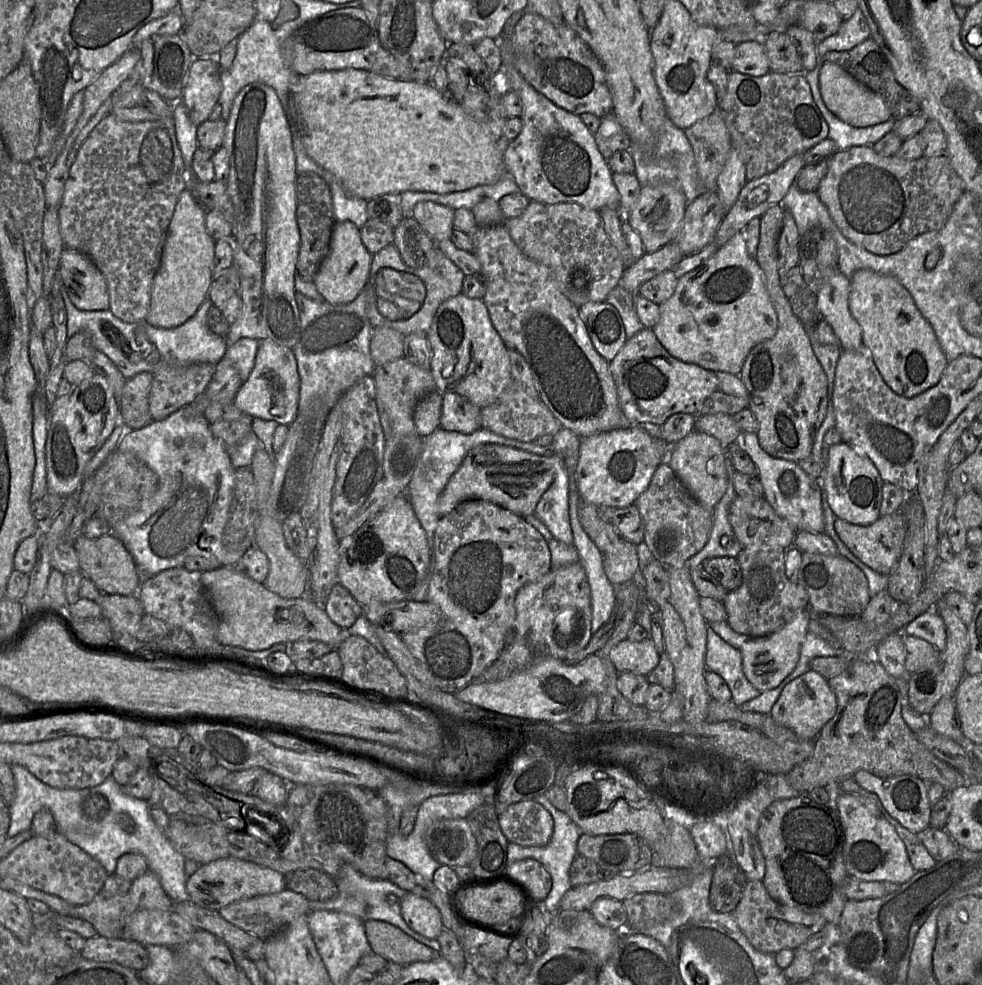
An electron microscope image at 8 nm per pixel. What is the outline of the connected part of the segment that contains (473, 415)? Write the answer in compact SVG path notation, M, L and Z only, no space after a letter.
M457 393L443 394L439 428L462 434L472 434L482 428L481 410Z

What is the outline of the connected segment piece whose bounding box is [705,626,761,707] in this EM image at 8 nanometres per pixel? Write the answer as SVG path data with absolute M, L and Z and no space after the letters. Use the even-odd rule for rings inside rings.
M709 626L705 665L725 680L732 694L731 702L738 707L760 695L744 674L740 650L725 642Z

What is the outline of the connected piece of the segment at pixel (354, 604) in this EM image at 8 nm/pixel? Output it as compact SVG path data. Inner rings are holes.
M339 582L332 587L323 609L328 617L343 629L350 628L363 614L363 606Z

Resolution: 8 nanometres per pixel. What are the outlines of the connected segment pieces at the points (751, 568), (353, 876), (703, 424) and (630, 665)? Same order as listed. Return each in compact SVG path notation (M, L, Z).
M743 548L737 556L742 571L742 584L735 590L728 591L723 605L727 613L726 622L736 633L748 637L765 637L781 630L798 613L807 609L809 597L806 590L797 582L791 582L785 573L786 550L750 551Z
M345 863L343 864L338 877L335 880L338 888L338 894L333 899L327 901L307 900L310 911L326 910L343 912L353 915L361 919L363 922L367 921L368 919L377 919L379 921L387 922L396 926L405 934L415 939L417 942L440 952L440 945L438 943L438 940L426 938L412 930L402 918L399 905L390 905L388 903L388 895L394 894L399 899L401 899L408 893L408 891L400 888L399 886L388 880L368 878L359 873L352 866Z
M722 413L696 417L694 430L710 434L725 449L738 439L741 439L741 433L743 433L733 416Z
M650 638L638 642L625 639L612 648L610 659L619 673L632 672L647 677L658 665L660 653Z

